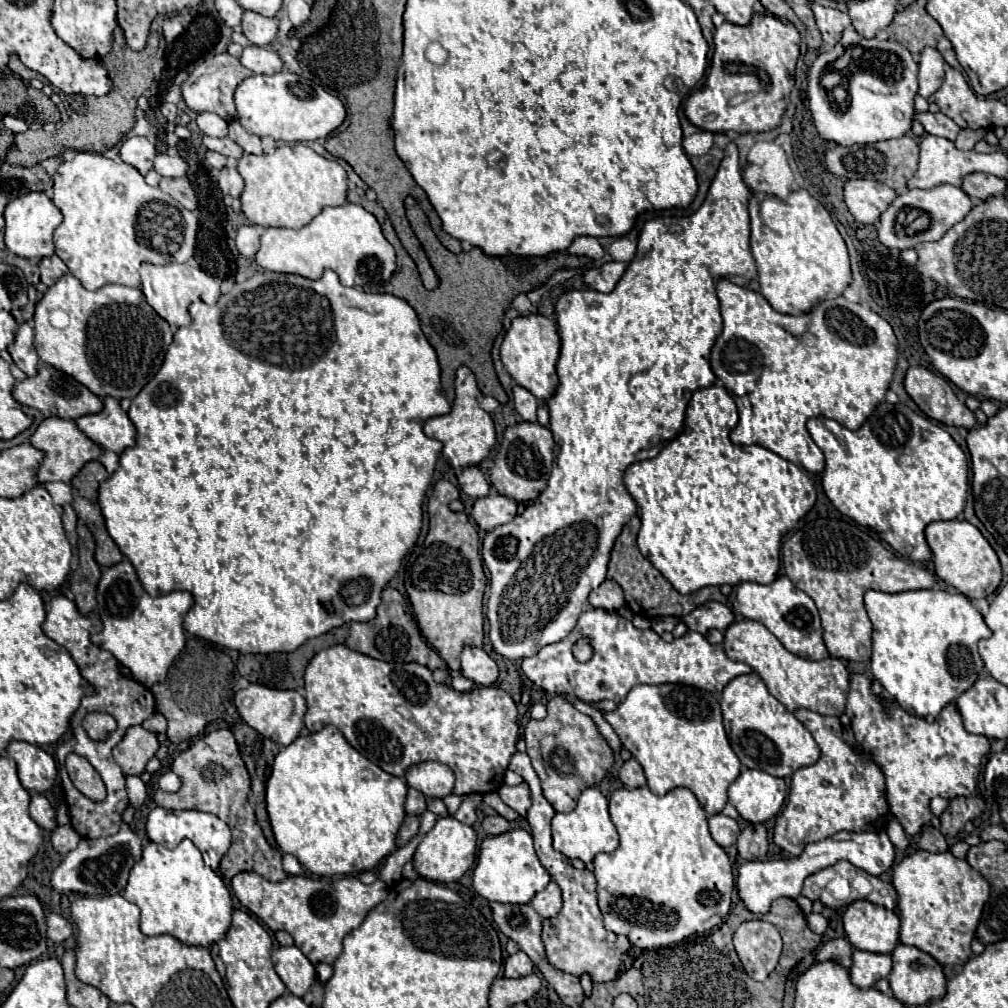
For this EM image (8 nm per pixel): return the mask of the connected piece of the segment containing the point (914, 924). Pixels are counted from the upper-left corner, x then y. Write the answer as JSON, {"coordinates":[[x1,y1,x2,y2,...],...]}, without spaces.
{"coordinates":[[917,849,913,855,907,855,893,869,893,887,897,891,897,913,901,919,899,943,917,947,929,953,939,965,959,965,971,957,971,941,977,931,977,923,983,913,983,905,989,899,989,883,963,859,957,859,953,853,929,853]]}

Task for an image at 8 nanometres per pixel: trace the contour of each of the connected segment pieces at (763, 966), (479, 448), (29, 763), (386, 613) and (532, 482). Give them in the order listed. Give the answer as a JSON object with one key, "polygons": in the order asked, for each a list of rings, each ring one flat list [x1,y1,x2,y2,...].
{"polygons":[[[755,920,739,925,733,935,733,945,749,977,755,981,765,981,778,964,783,941,774,925]],[[459,367,457,377,455,377,455,391,457,391,457,397,455,397,451,413,429,419,425,423,425,435,441,441,443,458,452,468,460,471,469,465,479,465,489,455,493,445,497,443,497,437,495,437,495,427,493,427,491,415,479,407,483,393,477,389,471,369]],[[11,741,7,755,17,763,19,781,27,791,45,793,55,785,57,767,51,755,25,741]],[[387,587,383,591,383,603,377,607,377,617,369,623,351,623,349,627,349,637,345,641,345,645,353,651,359,651,363,655,369,655,373,659,381,659,381,661,415,661,419,665,425,665,427,669,435,671,443,665,441,657,423,641,419,627,413,619,411,613,411,605,407,603,407,599,397,591]],[[517,423,515,427,509,427,505,431,489,481,493,483,499,495,505,495,517,503,531,501,545,489,549,473,553,469,553,459,555,453,551,431,547,427,541,427,539,423]]]}

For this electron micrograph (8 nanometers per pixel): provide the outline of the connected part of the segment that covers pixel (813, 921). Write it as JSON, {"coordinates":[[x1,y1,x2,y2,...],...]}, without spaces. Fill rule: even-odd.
{"coordinates":[[811,913,811,915,807,915,807,925,809,925,809,929,815,931,815,933,825,933,825,929,827,929,827,919,825,919,821,913]]}

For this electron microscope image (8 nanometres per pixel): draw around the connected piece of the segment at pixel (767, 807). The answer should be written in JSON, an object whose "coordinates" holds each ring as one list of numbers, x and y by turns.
{"coordinates":[[741,769,741,775,729,787,729,803,747,823,765,823,775,817,787,797,783,779,763,771]]}

